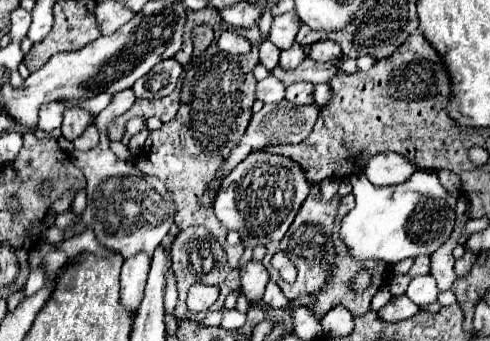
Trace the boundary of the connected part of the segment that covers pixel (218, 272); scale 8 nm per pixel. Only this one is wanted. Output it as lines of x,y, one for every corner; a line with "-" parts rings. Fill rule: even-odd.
184,228
174,244
172,244
172,270
178,278
178,304
174,308
174,316
178,322
182,320
190,320
192,312
188,312
186,308
186,292
192,284
200,282
200,284
218,284
220,286
220,298
214,302
210,311
219,311
224,306
224,296
230,290
236,290
238,284
238,270
230,268
226,262
226,252
222,250
222,246
216,242
216,238
206,230
206,228

